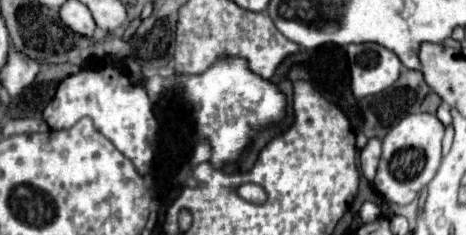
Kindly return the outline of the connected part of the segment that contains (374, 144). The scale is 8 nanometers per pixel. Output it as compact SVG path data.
M368 138L366 146L360 150L360 168L362 168L362 174L370 182L374 180L374 174L376 174L376 168L378 168L378 160L380 160L380 152L382 152L380 138Z

